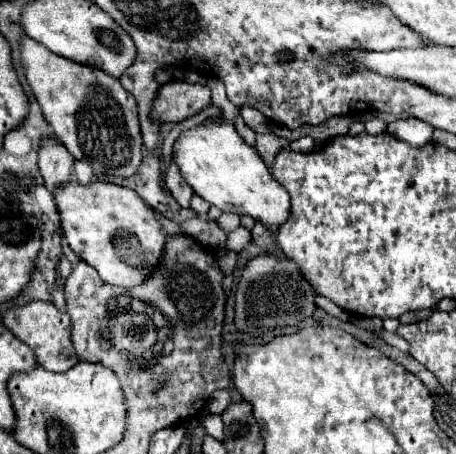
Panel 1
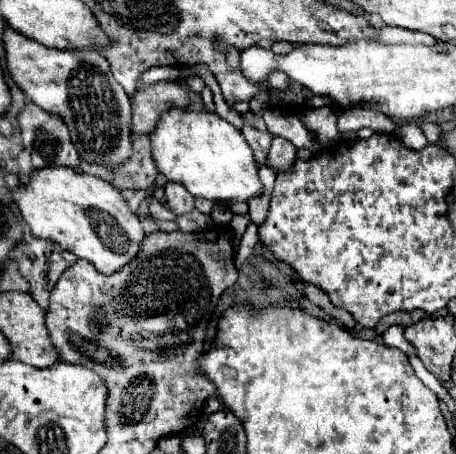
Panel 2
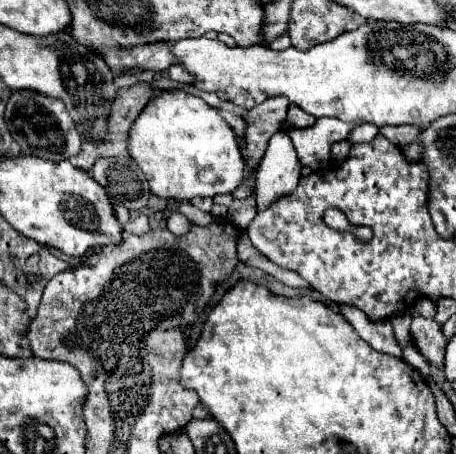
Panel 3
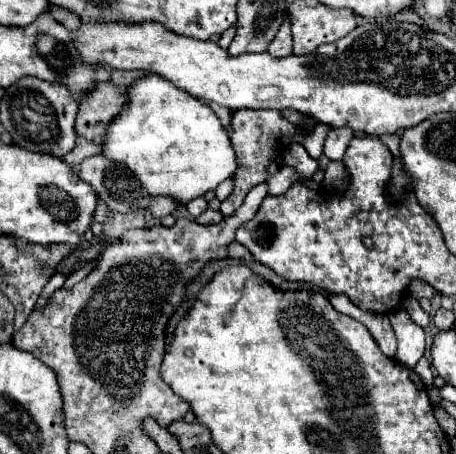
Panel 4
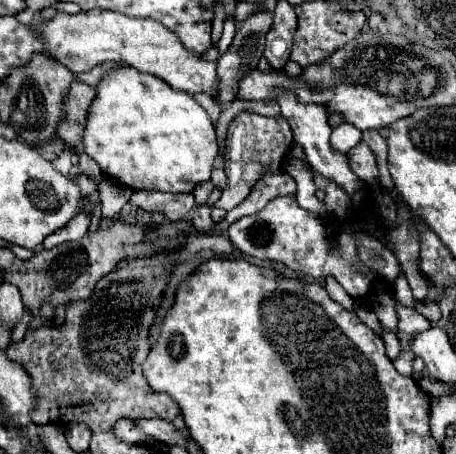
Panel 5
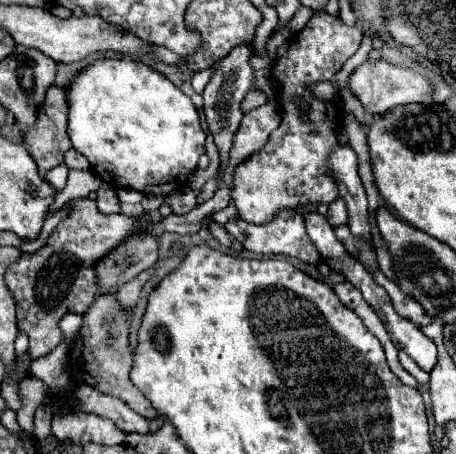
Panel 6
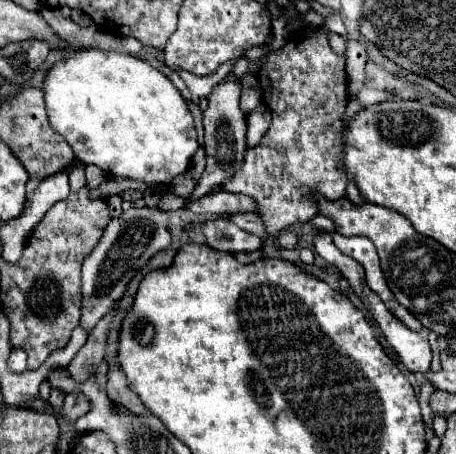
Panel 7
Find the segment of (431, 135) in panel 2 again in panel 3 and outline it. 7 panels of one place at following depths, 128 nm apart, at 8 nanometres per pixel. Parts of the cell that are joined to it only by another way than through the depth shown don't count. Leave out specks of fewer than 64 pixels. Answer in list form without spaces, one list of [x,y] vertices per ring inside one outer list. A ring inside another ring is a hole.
[[[384,126],[380,130],[380,134],[386,136],[390,142],[394,142],[398,148],[404,148],[404,146],[416,142],[416,138],[420,134],[420,128],[416,128],[416,126],[396,126],[396,128],[388,128],[388,126]]]

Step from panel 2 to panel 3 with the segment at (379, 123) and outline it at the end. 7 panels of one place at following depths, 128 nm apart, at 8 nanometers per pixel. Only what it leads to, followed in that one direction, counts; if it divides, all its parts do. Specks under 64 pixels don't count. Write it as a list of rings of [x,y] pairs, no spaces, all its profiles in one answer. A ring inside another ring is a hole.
[[[318,118],[316,124],[306,130],[296,130],[288,122],[282,126],[282,130],[288,130],[292,136],[300,164],[312,168],[314,172],[330,164],[330,146],[344,140],[352,128],[352,124],[344,124],[336,118]]]

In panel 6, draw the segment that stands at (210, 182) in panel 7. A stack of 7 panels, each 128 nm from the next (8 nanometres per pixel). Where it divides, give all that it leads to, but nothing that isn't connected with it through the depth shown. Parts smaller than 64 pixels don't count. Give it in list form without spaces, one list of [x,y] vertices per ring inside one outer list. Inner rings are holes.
[[[240,44],[238,48],[234,48],[222,62],[220,68],[212,74],[210,82],[206,84],[204,90],[204,114],[206,114],[206,122],[208,122],[208,130],[212,132],[214,144],[218,148],[220,154],[220,168],[218,172],[224,172],[224,168],[228,166],[228,156],[230,156],[230,148],[232,148],[232,136],[236,134],[236,130],[240,128],[240,120],[244,116],[240,102],[244,98],[244,94],[252,88],[254,84],[254,72],[250,68],[250,48],[248,44]]]

